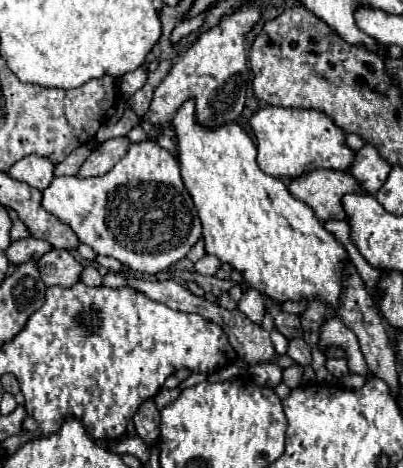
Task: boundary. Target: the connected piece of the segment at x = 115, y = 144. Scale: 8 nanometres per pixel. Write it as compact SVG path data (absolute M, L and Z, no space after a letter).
M127 136L111 138L111 140L103 142L99 148L95 148L91 152L91 156L85 160L85 164L81 166L77 176L89 178L89 176L103 176L103 174L107 174L125 156L129 144L131 142L129 142Z

